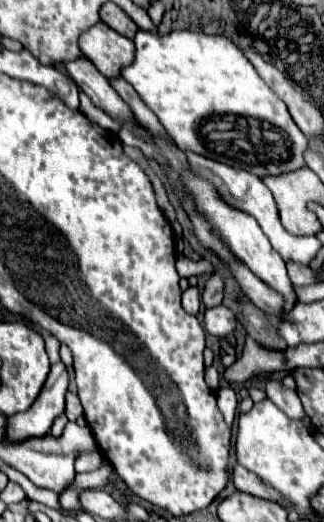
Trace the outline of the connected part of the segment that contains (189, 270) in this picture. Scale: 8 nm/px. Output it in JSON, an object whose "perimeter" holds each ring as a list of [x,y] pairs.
{"perimeter":[[[178,255],[176,259],[176,269],[180,278],[189,278],[191,276],[200,276],[204,273],[214,273],[213,264],[207,259],[201,259],[197,262],[191,261],[184,255]]]}

